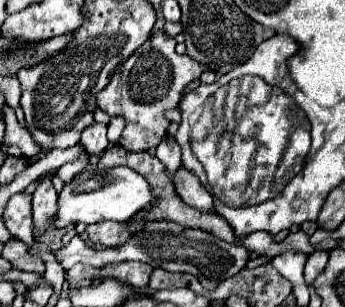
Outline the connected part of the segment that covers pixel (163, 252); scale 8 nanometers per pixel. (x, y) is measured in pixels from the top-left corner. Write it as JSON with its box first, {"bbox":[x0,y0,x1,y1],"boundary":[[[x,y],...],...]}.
{"bbox":[57,222,249,290],"boundary":[[[147,222],[137,236],[131,236],[121,248],[105,248],[105,250],[95,250],[89,248],[81,236],[77,234],[67,246],[57,250],[57,260],[59,264],[69,270],[77,262],[105,268],[111,264],[119,264],[125,260],[139,260],[149,264],[151,268],[167,268],[171,272],[187,272],[193,274],[201,280],[205,290],[213,290],[219,282],[235,276],[241,272],[249,260],[249,248],[241,248],[241,244],[225,244],[225,240],[217,240],[209,236],[209,232],[201,232],[199,228],[185,228],[175,222]]]}

